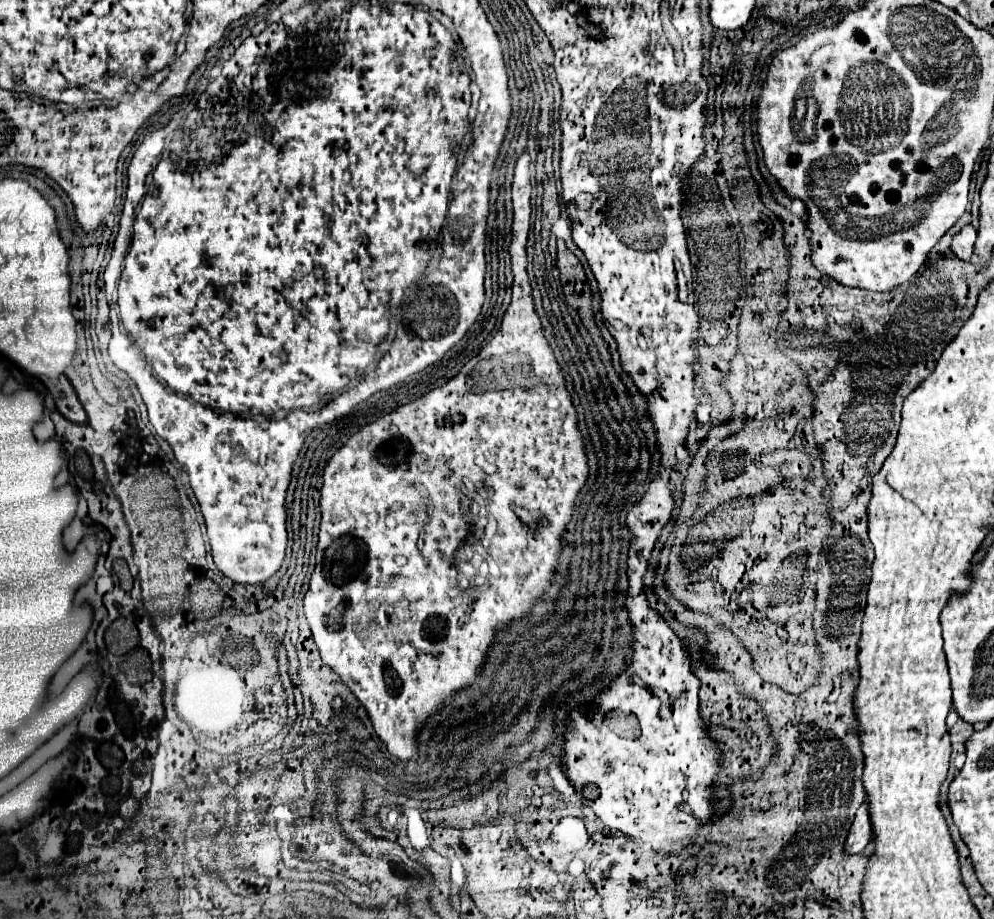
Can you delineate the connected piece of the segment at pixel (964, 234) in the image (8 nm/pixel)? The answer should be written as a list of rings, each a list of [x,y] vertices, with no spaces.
[[[966,225],[952,241],[952,251],[958,259],[962,261],[970,261],[972,253],[974,253],[974,243],[976,243],[976,227],[974,225]]]

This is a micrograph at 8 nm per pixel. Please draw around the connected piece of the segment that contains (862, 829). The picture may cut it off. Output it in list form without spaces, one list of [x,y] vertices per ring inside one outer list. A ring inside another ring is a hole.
[[[862,803],[856,811],[854,823],[850,827],[844,851],[848,855],[852,853],[862,853],[866,849],[866,845],[872,841],[874,833],[872,833],[872,823],[870,823],[870,813],[868,813],[868,803]]]

